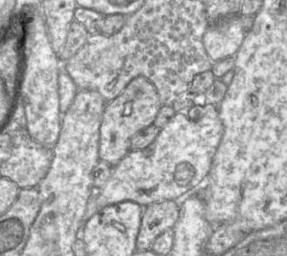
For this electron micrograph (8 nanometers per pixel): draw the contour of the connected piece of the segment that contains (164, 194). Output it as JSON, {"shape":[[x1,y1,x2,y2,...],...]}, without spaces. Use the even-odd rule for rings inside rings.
{"shape":[[200,105,199,116,189,119,186,112,178,112,162,127,155,140,141,150,130,150,115,166,95,198,99,208,132,201,147,207,159,201,180,202,186,196,200,194,209,174,213,157,224,133,218,105]]}

